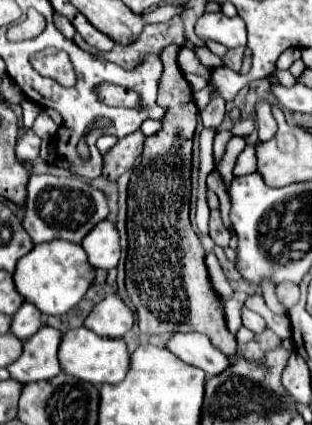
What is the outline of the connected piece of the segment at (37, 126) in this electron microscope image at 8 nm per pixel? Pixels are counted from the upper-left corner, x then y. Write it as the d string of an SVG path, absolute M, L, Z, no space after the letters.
M41 111L39 117L37 117L35 123L33 123L33 131L35 131L41 139L51 139L51 137L55 135L55 131L57 131L57 125L53 123L53 119L51 119L45 111Z

